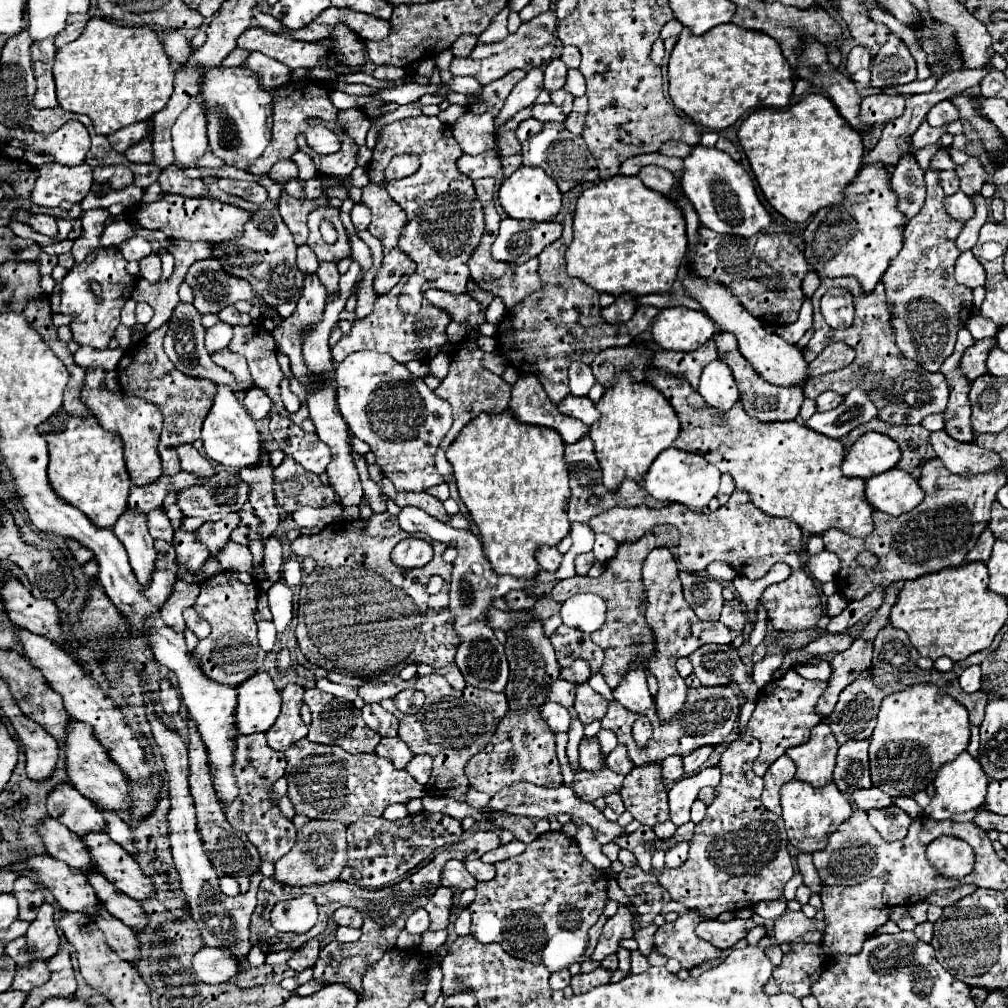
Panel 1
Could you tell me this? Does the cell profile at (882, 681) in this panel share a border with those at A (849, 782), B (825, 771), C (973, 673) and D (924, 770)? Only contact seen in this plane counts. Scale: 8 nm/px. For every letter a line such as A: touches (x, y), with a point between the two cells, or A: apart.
A: touches (854, 740)
B: touches (831, 732)
C: touches (962, 687)
D: touches (915, 685)

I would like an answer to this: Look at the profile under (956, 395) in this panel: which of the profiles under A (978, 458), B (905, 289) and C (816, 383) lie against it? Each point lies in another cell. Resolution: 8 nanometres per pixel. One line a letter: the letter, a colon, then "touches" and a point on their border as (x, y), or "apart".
A: touches (957, 439)
B: touches (952, 350)
C: touches (948, 389)

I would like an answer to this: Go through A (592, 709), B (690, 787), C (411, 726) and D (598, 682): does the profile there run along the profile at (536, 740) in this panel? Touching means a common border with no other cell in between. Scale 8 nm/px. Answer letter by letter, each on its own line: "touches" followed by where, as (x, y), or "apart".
A: apart
B: apart
C: touches (481, 749)
D: apart

